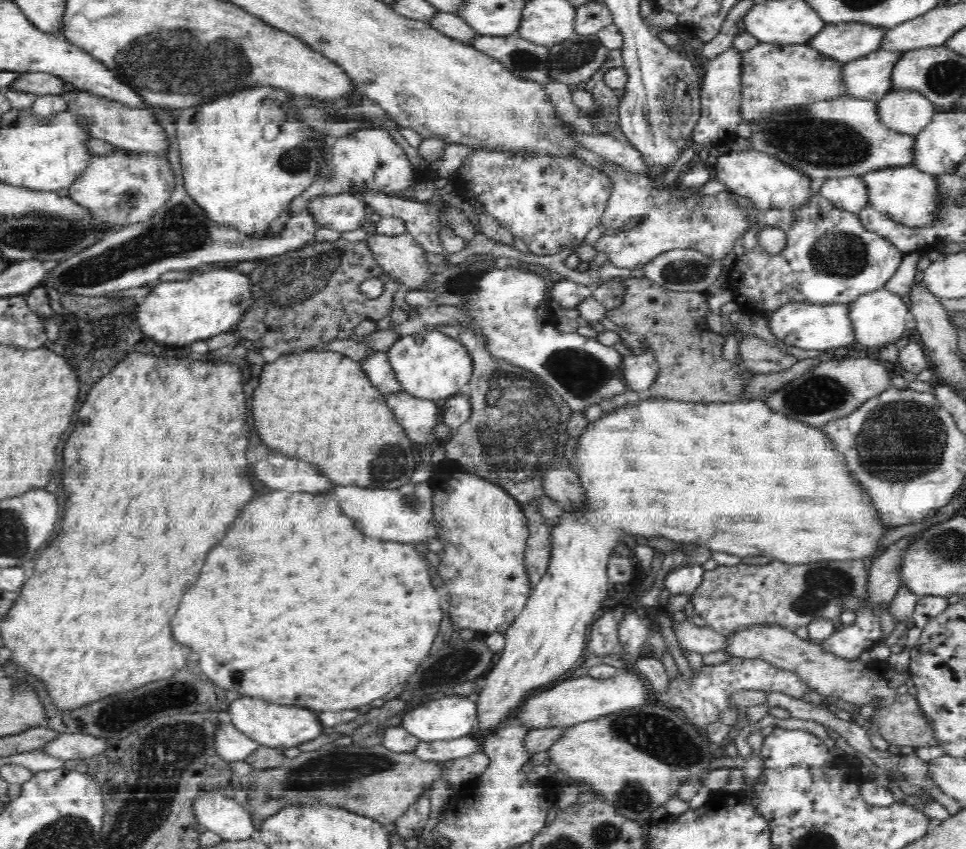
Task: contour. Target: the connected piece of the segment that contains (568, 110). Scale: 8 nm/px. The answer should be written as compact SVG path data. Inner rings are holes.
M552 81L544 86L544 91L546 91L550 102L555 107L557 117L562 121L566 120L566 122L574 124L578 130L584 130L584 132L590 132L591 134L601 133L594 128L590 116L584 116L578 112L578 108L572 102L572 94L568 85Z

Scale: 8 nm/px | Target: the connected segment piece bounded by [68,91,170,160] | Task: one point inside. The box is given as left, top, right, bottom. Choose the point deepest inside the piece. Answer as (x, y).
(137, 131)

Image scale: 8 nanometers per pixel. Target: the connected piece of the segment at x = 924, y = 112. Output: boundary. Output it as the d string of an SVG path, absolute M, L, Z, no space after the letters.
M893 89L878 106L885 123L906 134L918 134L940 111L922 91L912 89Z

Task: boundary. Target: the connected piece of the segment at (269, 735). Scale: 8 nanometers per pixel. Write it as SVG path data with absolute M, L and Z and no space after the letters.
M240 695L228 704L226 711L230 715L230 721L238 730L261 745L270 747L282 745L290 748L312 740L320 734L321 724L316 717L316 712L294 704L282 704L249 695Z

